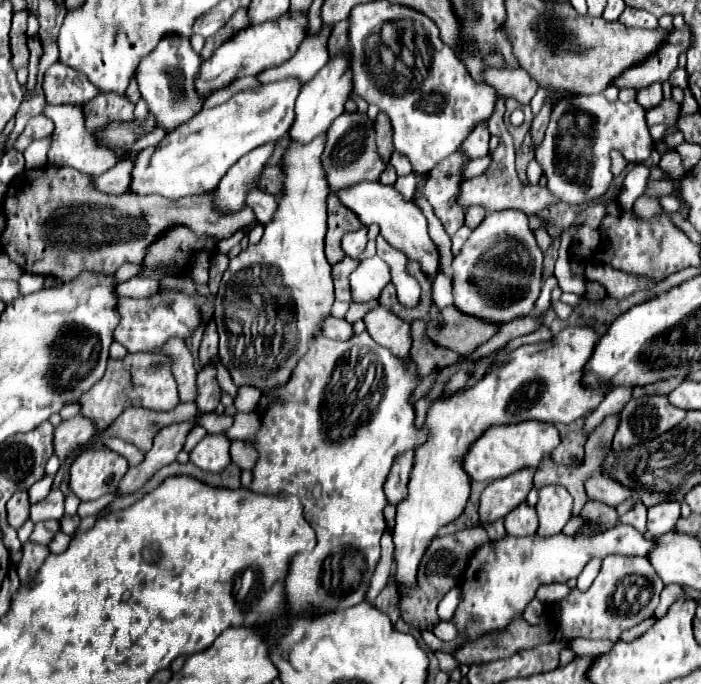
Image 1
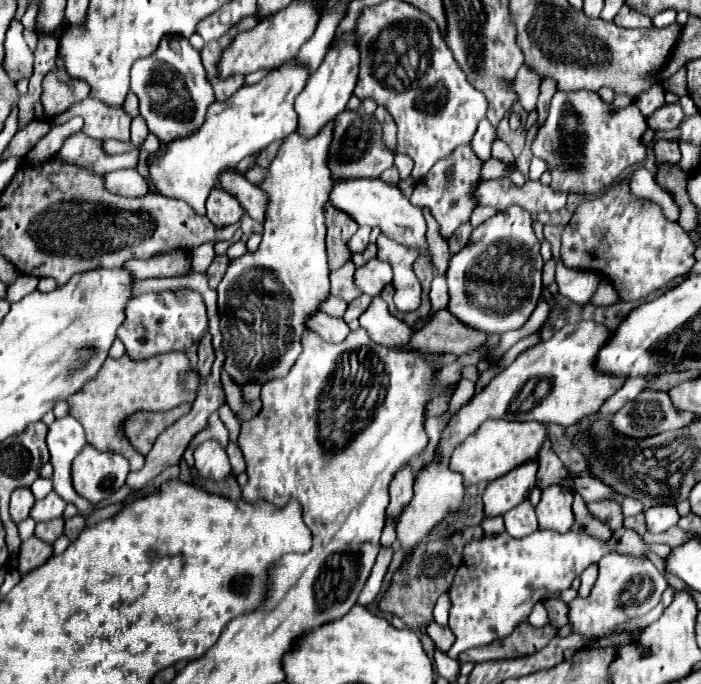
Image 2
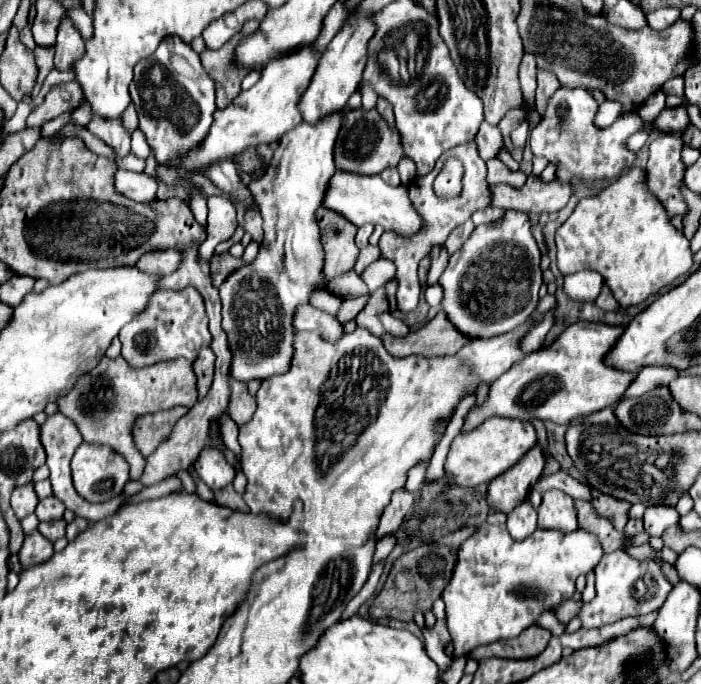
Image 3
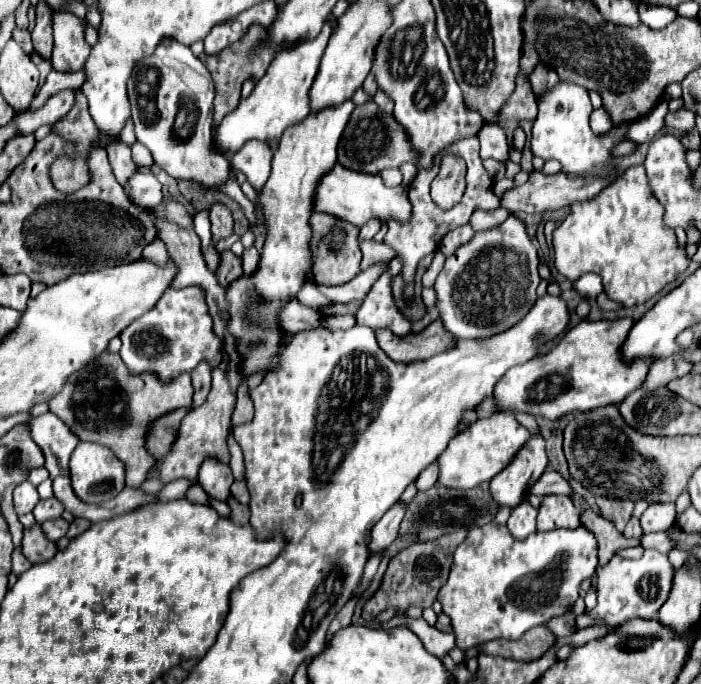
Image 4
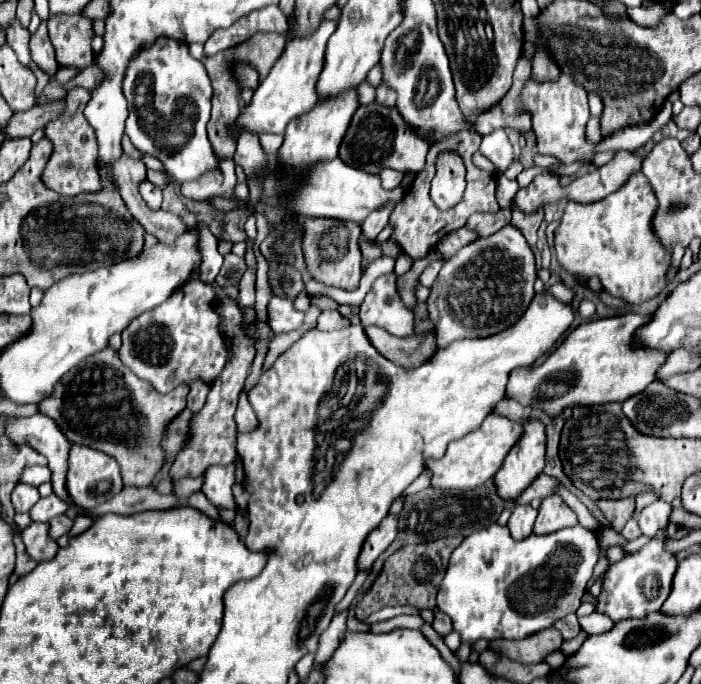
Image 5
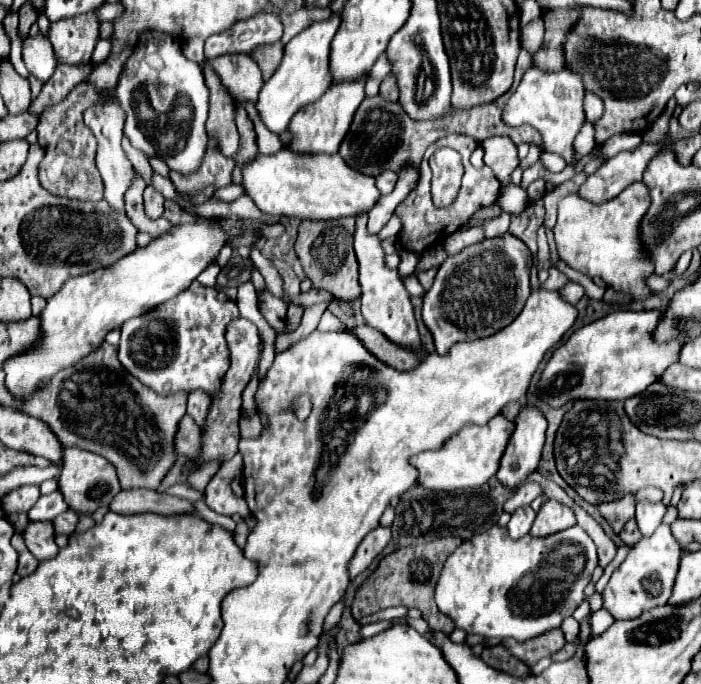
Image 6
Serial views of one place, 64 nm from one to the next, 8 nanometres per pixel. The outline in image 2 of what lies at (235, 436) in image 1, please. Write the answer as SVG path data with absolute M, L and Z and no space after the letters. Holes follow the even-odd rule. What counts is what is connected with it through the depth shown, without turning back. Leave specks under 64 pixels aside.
M214 412L210 416L208 419L207 428L194 437L190 447L185 451L183 457L187 462L187 466L194 467L193 452L199 444L208 439L218 440L224 449L227 448L227 442L229 441L229 431L220 420L217 412Z

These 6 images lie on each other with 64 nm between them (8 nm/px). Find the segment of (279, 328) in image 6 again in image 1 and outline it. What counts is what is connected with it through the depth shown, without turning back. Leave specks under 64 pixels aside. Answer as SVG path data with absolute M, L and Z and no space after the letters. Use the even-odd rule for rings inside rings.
M330 316L324 320L324 336L334 340L350 340L354 336L354 330L352 324L348 324L346 320L338 320Z

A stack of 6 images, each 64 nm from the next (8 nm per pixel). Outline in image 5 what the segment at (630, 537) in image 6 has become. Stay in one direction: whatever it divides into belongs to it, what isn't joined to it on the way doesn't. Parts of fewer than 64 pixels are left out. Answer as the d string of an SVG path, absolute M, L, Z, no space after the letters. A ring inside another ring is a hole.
M630 518L628 520L628 524L624 526L624 530L620 532L626 540L636 540L638 536L642 536L642 532L640 532L640 528L638 528L638 522L636 522L636 518Z

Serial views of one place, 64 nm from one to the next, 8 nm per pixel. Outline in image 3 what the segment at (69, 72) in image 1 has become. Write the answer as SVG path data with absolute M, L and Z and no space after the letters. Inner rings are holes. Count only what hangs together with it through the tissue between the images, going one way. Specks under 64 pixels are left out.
M76 80L66 84L56 84L46 94L44 102L28 116L28 126L42 126L44 122L60 116L66 110L76 108L84 100L84 92Z

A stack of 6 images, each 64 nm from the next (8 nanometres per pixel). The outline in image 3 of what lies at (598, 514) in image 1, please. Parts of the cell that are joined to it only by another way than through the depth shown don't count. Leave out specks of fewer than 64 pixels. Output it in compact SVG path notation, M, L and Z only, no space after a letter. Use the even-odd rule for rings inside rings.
M600 494L600 500L592 500L592 506L594 510L612 522L612 526L622 532L626 522L628 522L628 508L630 504L624 502L624 500L616 500L614 496L608 496L608 494Z

